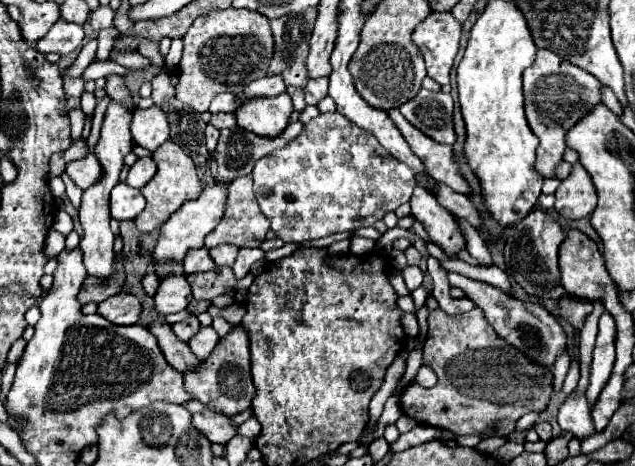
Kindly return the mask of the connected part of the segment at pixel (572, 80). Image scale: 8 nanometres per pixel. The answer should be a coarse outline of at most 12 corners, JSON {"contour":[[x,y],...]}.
{"contour":[[547,50],[523,72],[537,170],[553,178],[565,132],[601,82]]}

